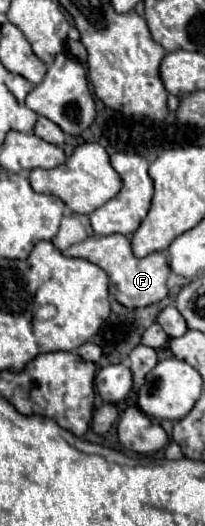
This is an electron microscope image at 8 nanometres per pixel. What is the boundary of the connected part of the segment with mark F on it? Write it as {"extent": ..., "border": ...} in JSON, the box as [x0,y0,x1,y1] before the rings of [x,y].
{"extent":[62,235,170,309],"border":[[[92,235],[76,245],[70,245],[62,253],[68,257],[86,259],[86,261],[98,265],[100,269],[104,269],[106,275],[110,277],[110,295],[118,303],[122,303],[130,309],[146,307],[146,305],[156,303],[168,295],[168,289],[166,289],[166,279],[170,275],[168,259],[162,253],[150,253],[144,259],[136,259],[132,255],[130,241],[124,235]]]}

